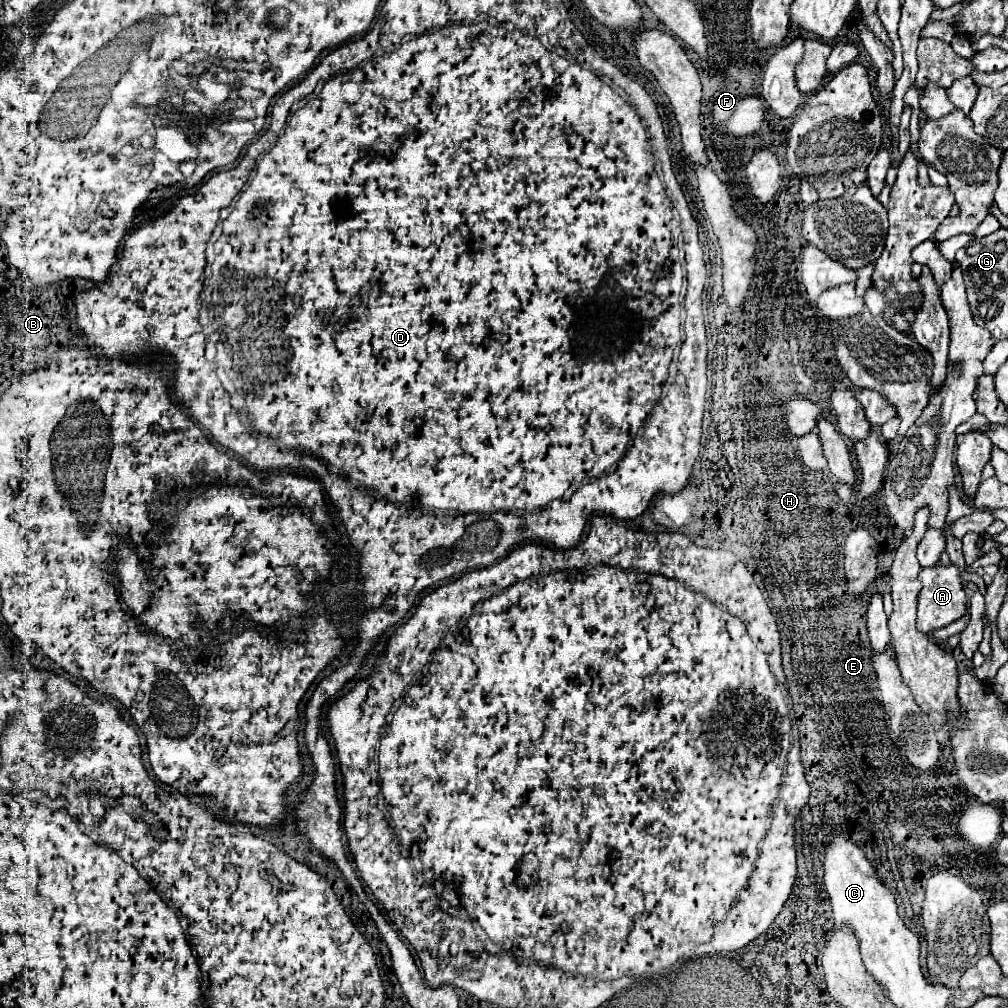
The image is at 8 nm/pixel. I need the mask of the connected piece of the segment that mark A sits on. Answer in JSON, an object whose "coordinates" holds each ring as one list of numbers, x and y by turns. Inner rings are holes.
{"coordinates":[[934,565,928,569,920,571,920,581,922,581,922,591,918,595,918,629,922,633,930,633,938,627,946,627,952,621,960,619,966,613,966,591,960,579,960,571,956,565]]}

